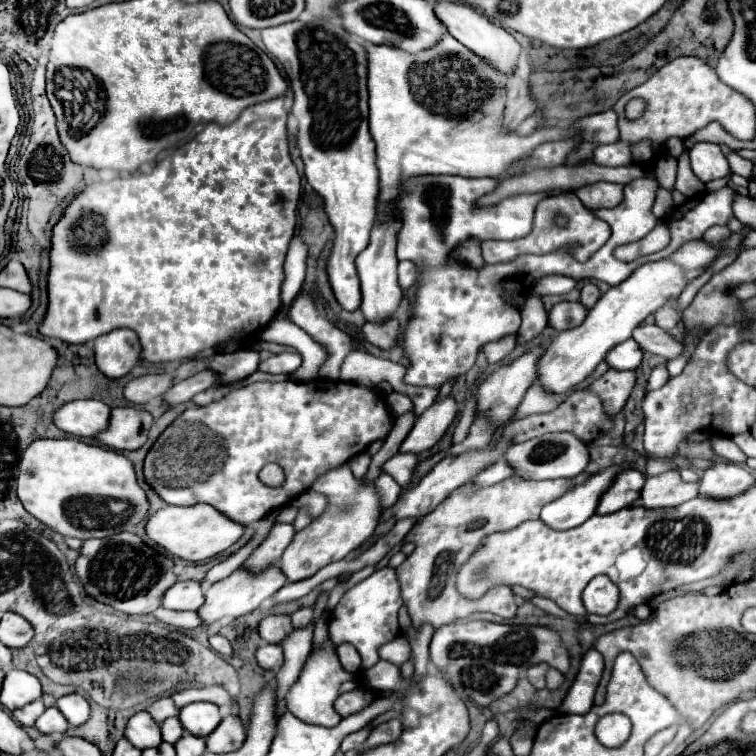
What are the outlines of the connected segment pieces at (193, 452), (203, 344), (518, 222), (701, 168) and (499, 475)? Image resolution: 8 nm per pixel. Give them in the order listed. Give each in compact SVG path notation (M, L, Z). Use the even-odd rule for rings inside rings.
M316 378L316 380L310 380L310 382L296 382L296 380L286 380L286 382L256 382L256 384L250 384L250 386L242 386L242 388L238 388L238 390L232 390L228 396L224 396L222 400L212 402L212 404L208 404L208 406L192 406L192 408L184 410L184 412L158 436L158 440L152 444L150 452L146 454L146 460L144 460L144 478L146 478L146 484L148 484L150 488L154 488L156 494L158 494L166 504L172 504L172 506L210 504L210 506L214 506L220 514L224 514L226 518L230 518L230 520L234 520L234 522L238 522L238 524L242 524L242 526L250 526L250 524L258 522L262 516L270 514L270 512L274 512L274 510L278 510L278 508L288 506L298 494L306 492L306 490L312 486L312 482L316 480L316 476L320 476L320 474L324 474L324 472L328 472L328 470L332 470L332 468L336 468L336 466L346 464L352 456L364 452L374 440L384 440L384 438L388 436L392 424L394 424L394 418L390 416L388 406L384 404L384 400L382 400L376 392L372 392L370 388L366 388L366 386L348 384L348 382L334 382L334 380L322 380L322 378ZM290 446L298 446L296 452L290 452L290 450L288 450ZM276 460L286 460L286 474L284 474L286 480L284 480L282 486L272 488L272 486L266 486L266 484L262 484L262 482L258 480L258 472L260 472L260 468L262 468L264 464L271 462L276 463Z
M272 98L272 100L266 100L266 102L260 102L260 104L254 104L250 108L246 108L232 124L228 126L220 126L220 124L208 124L208 128L204 128L194 140L190 140L188 144L184 144L182 148L178 148L174 154L166 156L164 160L160 160L150 174L143 174L139 169L136 172L132 172L131 175L116 178L112 182L96 182L96 184L90 184L86 186L80 194L76 194L70 204L64 208L64 214L62 218L54 224L52 228L52 246L50 246L50 270L48 270L48 308L46 308L46 316L38 328L38 332L46 338L58 338L62 342L68 342L68 344L84 344L88 340L94 340L102 334L108 334L116 328L130 328L138 334L138 340L140 340L140 346L142 346L142 358L146 362L174 362L174 360L186 360L186 358L192 358L196 352L204 350L204 348L212 348L216 344L224 344L232 338L244 338L244 336L254 336L258 330L266 328L276 312L280 310L280 294L282 294L282 282L284 282L284 258L286 258L286 252L288 252L288 244L294 236L294 226L296 226L296 204L298 204L298 198L300 198L300 176L296 172L296 166L292 164L290 160L290 154L288 154L288 140L286 140L286 112L282 108L282 98Z
M414 176L400 184L400 194L394 200L396 218L402 222L402 228L398 232L396 256L398 260L416 262L422 272L414 302L414 316L404 332L404 350L412 362L404 376L404 382L410 386L440 388L450 378L466 374L474 366L476 352L484 344L516 334L520 328L520 314L512 304L506 302L504 296L523 294L526 286L531 287L538 278L560 270L558 274L566 274L574 280L594 278L606 282L608 286L618 286L638 266L672 256L684 243L702 238L710 226L726 226L730 216L734 216L734 190L730 186L690 198L682 208L672 212L669 221L670 243L662 252L642 256L632 262L620 262L614 256L614 248L644 238L658 222L652 212L658 182L654 178L638 178L624 186L622 204L618 204L616 208L602 208L594 212L596 216L606 218L612 228L612 236L586 264L576 262L574 256L570 256L570 252L566 252L564 248L542 256L520 256L514 262L500 266L486 264L484 270L472 270L452 260L452 252L456 250L456 246L468 238L512 240L530 234L534 208L546 196L544 192L518 194L504 198L498 206L478 208L474 202L480 196L492 192L496 184L498 182L492 178L464 176Z
M696 144L690 152L690 162L692 162L692 170L698 176L700 182L710 182L710 180L718 180L718 178L728 178L730 176L730 166L726 156L722 154L718 144Z
M502 460L478 474L474 478L473 483L475 488L479 489L491 486L499 482L499 480L504 480L513 475L514 470L512 470L512 467L505 460Z

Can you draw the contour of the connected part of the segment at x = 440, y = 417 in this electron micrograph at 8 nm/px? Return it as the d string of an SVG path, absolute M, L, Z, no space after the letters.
M446 396L442 402L432 404L412 426L408 436L404 438L398 452L412 452L422 454L430 450L434 444L442 440L448 426L454 422L456 416L456 402L452 396Z

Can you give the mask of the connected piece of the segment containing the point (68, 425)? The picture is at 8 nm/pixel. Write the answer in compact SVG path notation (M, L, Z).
M72 400L54 412L52 422L68 434L92 438L96 432L104 430L108 416L110 408L100 400Z

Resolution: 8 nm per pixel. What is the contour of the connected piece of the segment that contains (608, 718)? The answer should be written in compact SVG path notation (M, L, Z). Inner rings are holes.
M612 713L607 714L601 717L596 726L595 726L595 736L601 744L608 748L615 748L621 746L627 741L631 734L632 723L628 716L621 713ZM612 731L621 731L621 732L612 734ZM614 736L623 736L623 737L614 737Z

